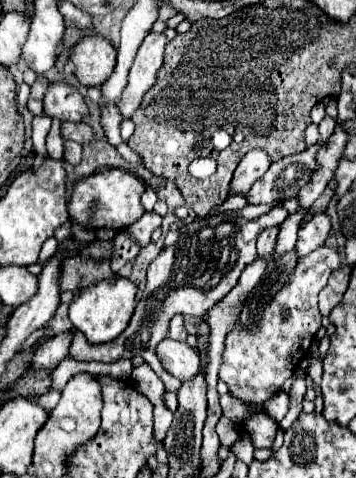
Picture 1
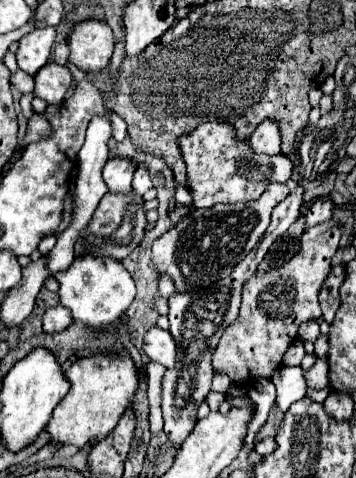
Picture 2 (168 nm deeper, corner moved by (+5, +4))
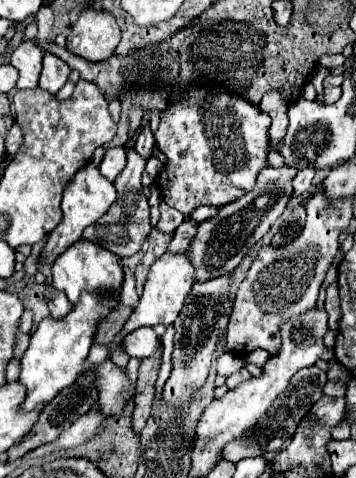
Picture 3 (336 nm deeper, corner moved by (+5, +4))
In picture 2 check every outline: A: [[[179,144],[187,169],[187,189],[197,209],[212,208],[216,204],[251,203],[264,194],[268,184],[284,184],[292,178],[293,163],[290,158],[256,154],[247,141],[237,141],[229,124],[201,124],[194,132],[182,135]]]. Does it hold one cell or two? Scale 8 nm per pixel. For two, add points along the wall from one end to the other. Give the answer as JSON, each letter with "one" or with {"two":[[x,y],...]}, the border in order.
{"A":"one"}

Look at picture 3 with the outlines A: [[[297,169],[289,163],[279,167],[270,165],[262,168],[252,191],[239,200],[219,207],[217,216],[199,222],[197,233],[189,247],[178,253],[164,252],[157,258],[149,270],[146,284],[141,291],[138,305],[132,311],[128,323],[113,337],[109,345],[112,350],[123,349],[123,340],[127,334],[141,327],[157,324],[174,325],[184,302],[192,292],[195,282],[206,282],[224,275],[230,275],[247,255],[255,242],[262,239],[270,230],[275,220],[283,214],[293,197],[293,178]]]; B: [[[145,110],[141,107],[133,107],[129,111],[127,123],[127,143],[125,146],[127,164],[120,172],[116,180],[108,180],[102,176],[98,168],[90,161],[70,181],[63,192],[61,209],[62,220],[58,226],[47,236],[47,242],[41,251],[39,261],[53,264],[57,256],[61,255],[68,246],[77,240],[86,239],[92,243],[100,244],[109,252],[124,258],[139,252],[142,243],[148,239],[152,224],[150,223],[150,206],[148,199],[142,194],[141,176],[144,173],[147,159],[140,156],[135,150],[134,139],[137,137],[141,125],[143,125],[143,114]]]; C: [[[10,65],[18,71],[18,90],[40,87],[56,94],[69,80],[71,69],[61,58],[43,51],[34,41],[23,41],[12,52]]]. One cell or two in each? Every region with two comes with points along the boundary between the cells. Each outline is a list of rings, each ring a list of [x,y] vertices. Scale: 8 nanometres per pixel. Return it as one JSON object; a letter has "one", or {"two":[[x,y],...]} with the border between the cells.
{"A":{"two":[[188,248],[188,258],[191,261],[197,280]]},"B":{"two":[[113,181],[112,183],[116,191],[114,201],[106,213],[83,230],[81,238]]},"C":{"two":[[44,51],[38,77],[39,86]]}}

